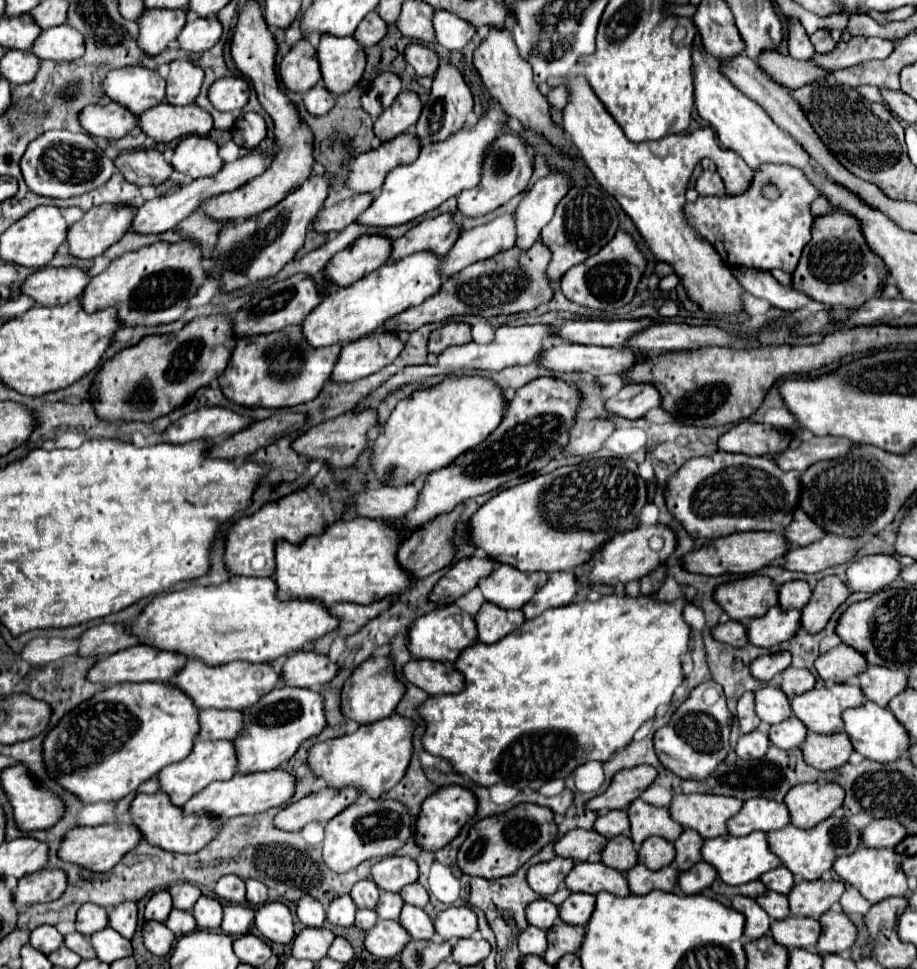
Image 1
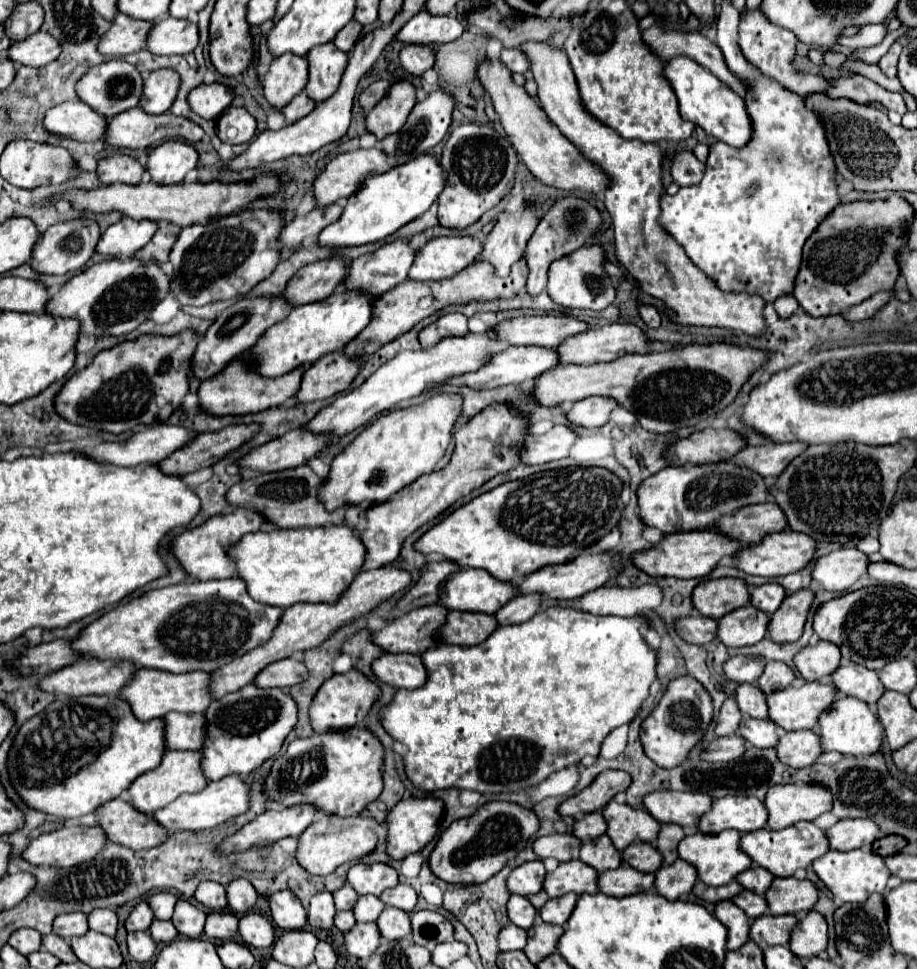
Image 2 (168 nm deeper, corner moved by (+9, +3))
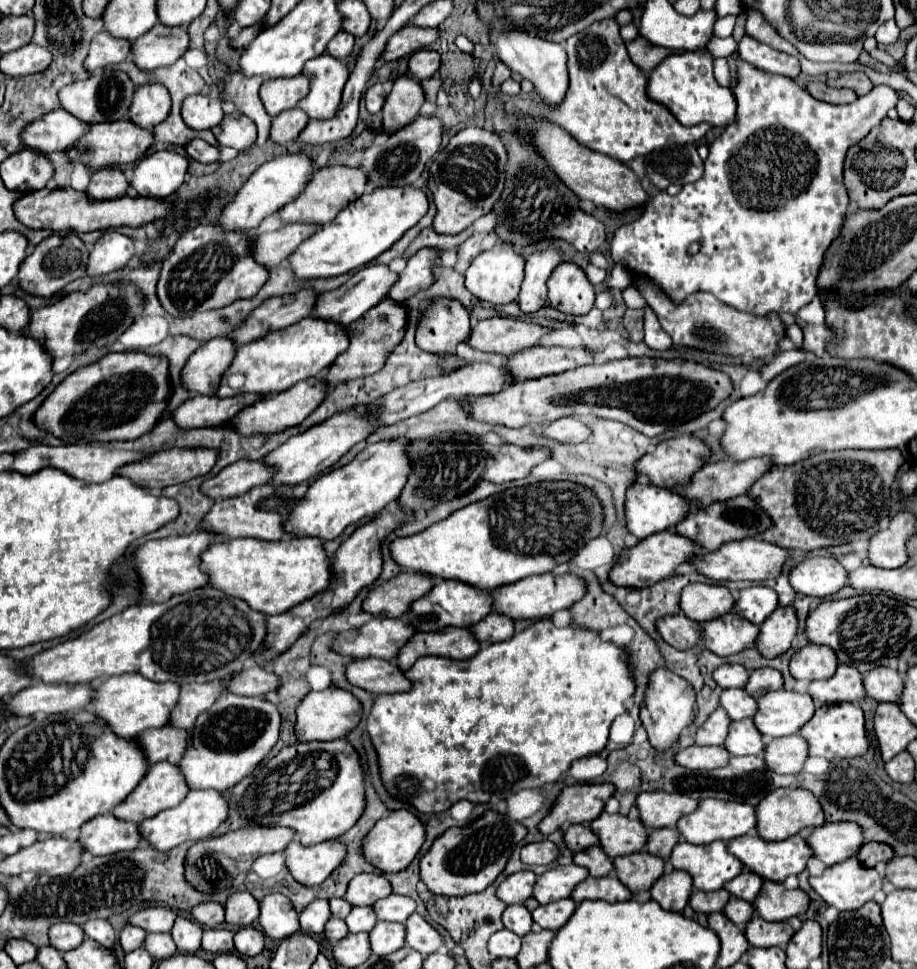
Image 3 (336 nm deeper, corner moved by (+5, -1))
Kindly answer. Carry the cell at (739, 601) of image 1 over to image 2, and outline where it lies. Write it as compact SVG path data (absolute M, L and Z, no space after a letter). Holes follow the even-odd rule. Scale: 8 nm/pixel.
M705 579L693 589L691 601L701 615L719 619L737 607L745 607L749 603L749 591L741 579Z

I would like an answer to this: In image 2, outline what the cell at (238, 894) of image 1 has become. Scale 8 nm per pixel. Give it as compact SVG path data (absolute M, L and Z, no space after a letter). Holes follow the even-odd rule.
M203 881L195 891L195 901L211 911L225 911L227 909L225 887L215 881Z

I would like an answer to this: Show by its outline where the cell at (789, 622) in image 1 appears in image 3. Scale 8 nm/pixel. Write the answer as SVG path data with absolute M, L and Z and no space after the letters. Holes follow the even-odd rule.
M735 611L703 625L705 647L719 657L729 657L755 645L757 635L759 627L755 623L749 623L747 619L741 619L741 615L737 615Z

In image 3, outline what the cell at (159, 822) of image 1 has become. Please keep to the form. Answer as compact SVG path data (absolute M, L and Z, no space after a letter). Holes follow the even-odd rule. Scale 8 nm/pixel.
M97 815L93 817L89 823L83 823L81 827L81 835L79 835L79 841L83 843L83 847L93 853L93 855L109 855L109 853L117 853L117 851L133 851L139 847L139 843L143 841L141 839L141 831L137 831L137 823L133 821L123 821L123 819L117 819L115 815Z

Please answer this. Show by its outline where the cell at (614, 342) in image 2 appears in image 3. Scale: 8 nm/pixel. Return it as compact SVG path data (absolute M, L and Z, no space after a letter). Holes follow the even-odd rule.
M533 347L511 355L507 367L515 379L535 379L593 363L593 355L589 347Z

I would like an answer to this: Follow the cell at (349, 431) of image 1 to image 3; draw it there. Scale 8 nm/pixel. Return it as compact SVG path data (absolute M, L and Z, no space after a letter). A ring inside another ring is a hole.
M241 459L241 463L231 463L215 477L207 479L201 485L201 491L213 499L219 497L235 497L247 493L251 487L265 485L275 475L275 467L267 465L263 459L257 463L249 463L249 459Z

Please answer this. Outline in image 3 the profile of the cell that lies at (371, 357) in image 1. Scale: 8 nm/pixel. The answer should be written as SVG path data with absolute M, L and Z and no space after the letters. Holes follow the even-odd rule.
M305 379L305 383L297 383L297 387L283 391L281 395L273 395L269 399L257 401L255 405L243 409L237 417L231 419L231 423L245 435L251 433L273 433L273 431L281 431L293 425L299 425L309 413L313 413L325 399L325 395L329 393L329 387L325 387L325 383L321 383L321 379Z

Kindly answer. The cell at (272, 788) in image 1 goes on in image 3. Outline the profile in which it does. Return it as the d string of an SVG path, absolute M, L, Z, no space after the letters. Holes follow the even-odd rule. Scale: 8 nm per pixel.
M189 791L189 795L173 809L161 811L159 815L145 819L139 829L141 835L159 851L171 851L173 847L185 843L185 841L199 841L211 837L217 827L227 819L229 815L229 803L219 791Z

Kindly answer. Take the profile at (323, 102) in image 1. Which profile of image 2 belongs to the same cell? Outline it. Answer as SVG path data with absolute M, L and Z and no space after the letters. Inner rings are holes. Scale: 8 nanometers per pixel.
M303 91L301 95L297 95L293 101L289 101L289 103L281 109L281 113L285 115L285 125L293 125L293 123L299 121L301 117L309 115L309 111L313 111L313 107L315 107L315 101L309 99L309 97L305 95L305 91Z

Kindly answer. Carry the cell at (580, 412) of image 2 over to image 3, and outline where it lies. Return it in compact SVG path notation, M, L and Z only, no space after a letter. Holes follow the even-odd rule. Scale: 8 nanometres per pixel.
M563 417L563 419L553 421L543 431L543 435L549 439L555 439L555 441L563 441L563 443L581 443L581 441L589 439L591 429L579 417Z

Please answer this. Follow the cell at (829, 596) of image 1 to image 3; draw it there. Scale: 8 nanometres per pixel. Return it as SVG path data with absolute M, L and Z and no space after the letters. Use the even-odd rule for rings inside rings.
M793 605L777 607L761 625L757 649L763 657L777 657L785 653L797 637L797 611Z

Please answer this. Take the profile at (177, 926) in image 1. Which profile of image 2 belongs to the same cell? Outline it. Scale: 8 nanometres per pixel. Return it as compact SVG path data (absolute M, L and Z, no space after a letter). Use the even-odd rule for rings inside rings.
M157 919L151 923L149 933L153 935L153 941L155 943L171 943L179 935L171 921L157 921Z

